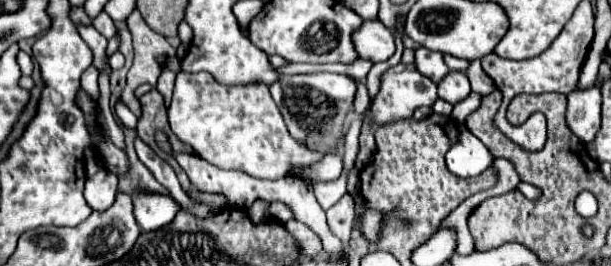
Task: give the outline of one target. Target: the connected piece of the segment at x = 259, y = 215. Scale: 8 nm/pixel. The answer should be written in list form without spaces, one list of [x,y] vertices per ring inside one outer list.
[[[263,200],[255,202],[255,204],[253,204],[253,206],[247,210],[247,214],[249,214],[251,222],[255,222],[255,224],[261,224],[261,222],[265,222],[265,220],[269,218],[269,212],[267,212],[267,208],[269,208],[269,204],[267,204],[267,202],[263,202]]]

